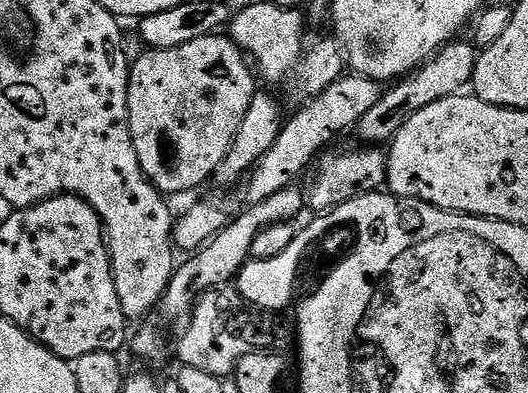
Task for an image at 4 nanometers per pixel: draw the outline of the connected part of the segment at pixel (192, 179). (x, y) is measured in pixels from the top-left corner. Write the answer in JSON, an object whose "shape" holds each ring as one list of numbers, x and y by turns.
{"shape":[[215,34,205,36,204,38,196,38,192,42,184,42,184,46,146,50,146,53,139,60,135,59,131,63,130,85,128,86,130,133,132,134,132,142,136,146,136,154,140,158,140,166,144,170,147,178,156,185,159,192,165,194,167,197,173,198,177,192,190,192,193,188,200,187,209,176,211,179,217,173,220,162,224,162,224,158,228,154,228,150,240,130,240,122,244,122,244,114,248,114,248,106,252,102,252,98,256,95,254,76,256,80,255,69,252,67,251,61,248,59,246,53,239,48,236,41,230,39,229,35,226,34]]}

